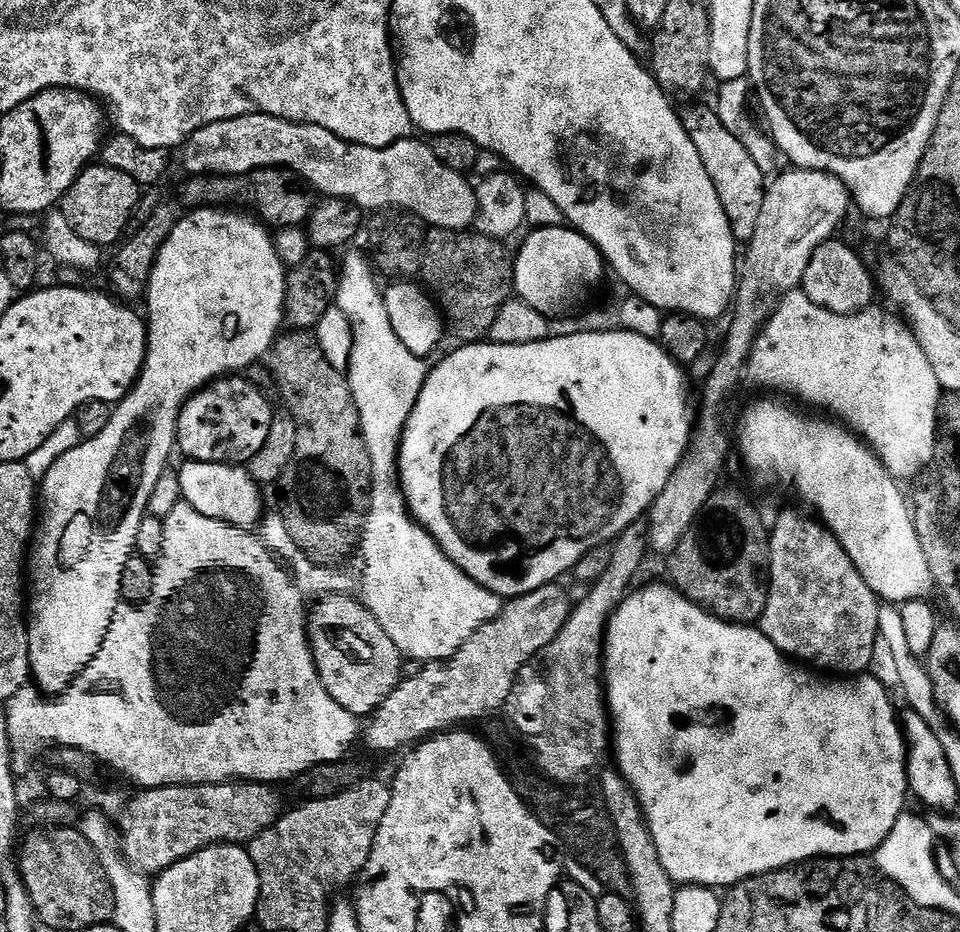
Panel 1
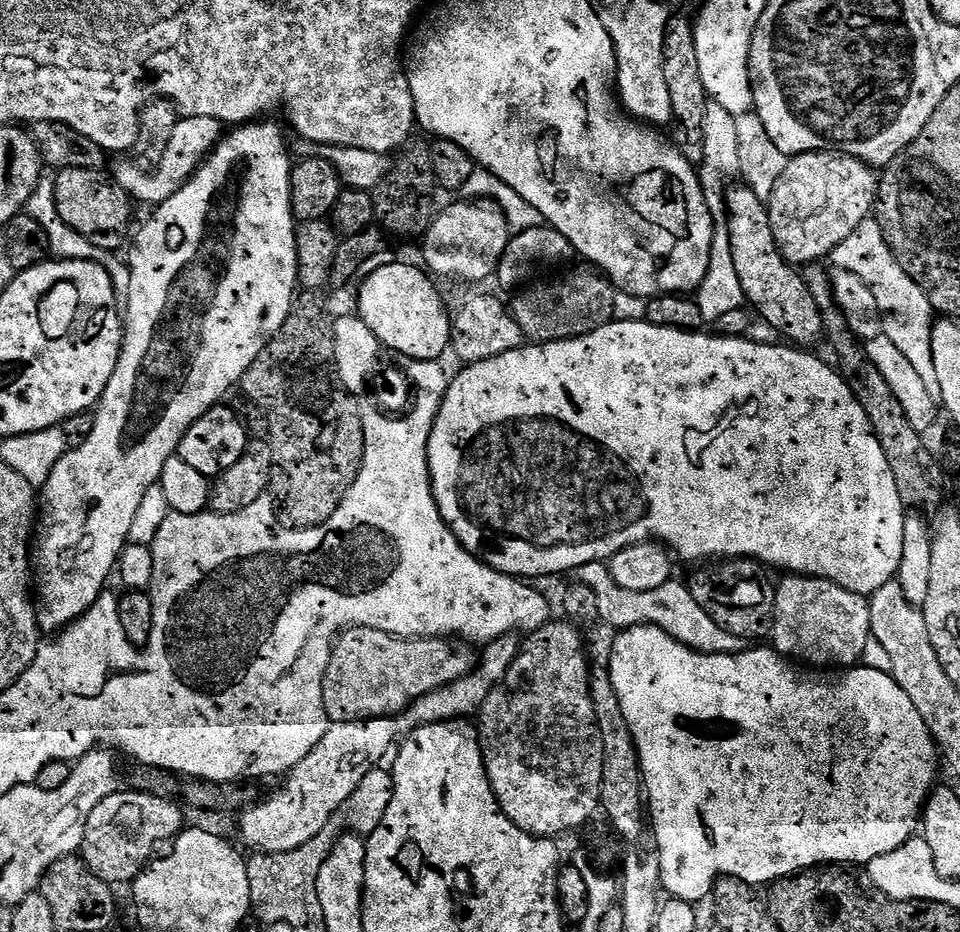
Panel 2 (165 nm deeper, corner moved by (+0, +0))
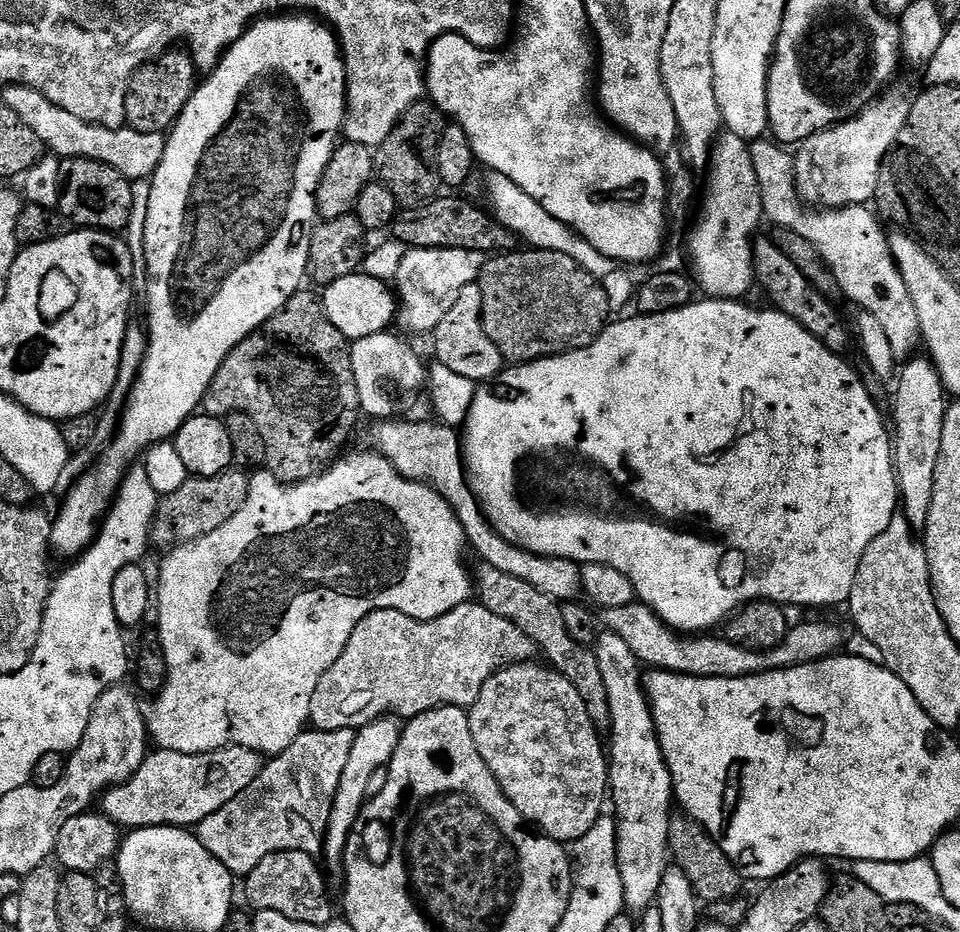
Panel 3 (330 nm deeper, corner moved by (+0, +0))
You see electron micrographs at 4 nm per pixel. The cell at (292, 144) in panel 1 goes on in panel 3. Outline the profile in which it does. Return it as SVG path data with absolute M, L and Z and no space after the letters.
M10 84L3 89L2 98L14 114L42 138L49 153L55 154L60 158L69 156L81 156L102 162L106 166L114 166L118 174L122 174L133 182L137 180L148 180L156 173L156 168L162 162L166 136L163 132L146 134L130 127L107 128L101 124L91 124L75 114L70 114L70 110L62 110L62 106L54 106L38 90L30 86L21 84Z

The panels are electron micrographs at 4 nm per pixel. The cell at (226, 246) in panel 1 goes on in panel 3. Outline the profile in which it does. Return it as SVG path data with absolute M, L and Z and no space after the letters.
M268 14L263 18L248 25L247 30L234 42L220 64L214 71L207 73L197 83L190 102L182 110L182 114L176 119L166 136L162 162L156 168L156 173L151 176L150 183L150 214L146 214L146 238L142 245L142 260L148 268L148 318L146 327L148 333L148 348L145 350L144 360L141 362L141 370L137 374L136 384L124 405L122 419L119 421L118 431L111 441L108 456L93 463L86 472L76 481L63 497L64 505L60 513L52 520L51 551L60 556L75 558L95 541L97 525L105 517L110 507L110 501L115 497L126 473L129 471L129 462L135 461L141 454L155 444L171 441L176 431L182 427L191 416L197 415L198 409L203 405L204 395L214 382L214 374L226 362L230 350L238 346L238 342L246 339L251 332L258 330L278 310L286 306L286 302L293 294L301 291L305 283L310 258L310 238L316 228L318 217L316 214L316 191L320 185L322 174L334 154L336 145L341 143L344 131L344 114L348 111L348 83L346 82L346 70L344 69L344 53L340 50L340 42L336 38L335 31L329 28L323 20L312 14Z

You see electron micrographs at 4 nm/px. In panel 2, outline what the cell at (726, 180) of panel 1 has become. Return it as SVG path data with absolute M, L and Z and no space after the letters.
M733 183L726 193L726 223L735 271L751 311L780 335L777 337L793 345L812 346L808 344L816 344L819 340L821 343L826 333L818 302L810 295L803 275L778 250L765 200L758 198L747 184Z

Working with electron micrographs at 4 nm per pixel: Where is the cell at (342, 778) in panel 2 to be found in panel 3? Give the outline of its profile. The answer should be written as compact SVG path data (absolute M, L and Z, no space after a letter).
M350 728L301 732L300 737L285 752L279 752L265 763L258 778L254 778L254 782L250 782L250 786L246 786L238 798L226 802L222 810L214 810L214 814L195 825L194 835L236 878L248 877L254 866L262 862L262 858L275 852L305 852L315 858L319 857L324 850L324 835L334 806L334 794L342 779L342 770L346 767L346 758L350 758L350 746L354 746L355 737L356 732Z

